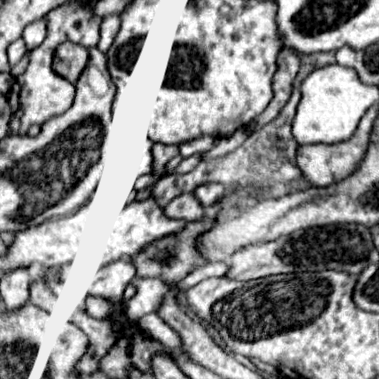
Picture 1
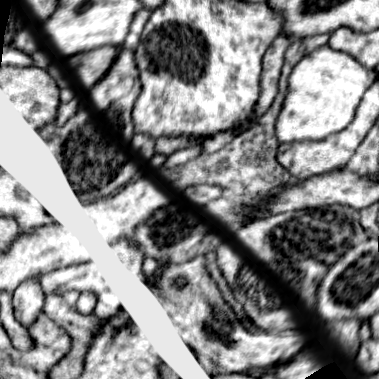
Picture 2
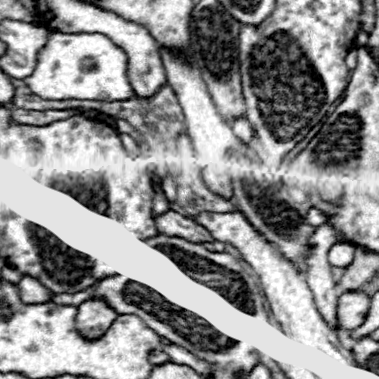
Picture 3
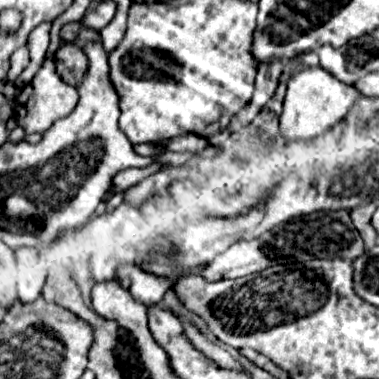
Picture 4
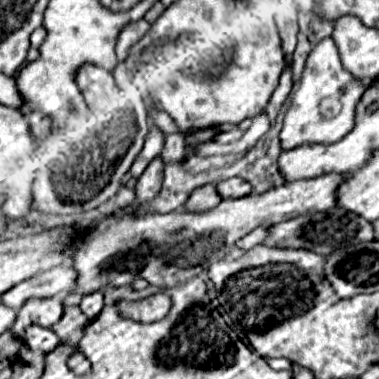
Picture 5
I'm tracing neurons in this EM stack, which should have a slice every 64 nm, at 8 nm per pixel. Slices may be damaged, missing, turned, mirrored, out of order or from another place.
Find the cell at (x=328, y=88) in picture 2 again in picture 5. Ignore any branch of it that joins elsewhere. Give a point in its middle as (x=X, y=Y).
(x=323, y=111)

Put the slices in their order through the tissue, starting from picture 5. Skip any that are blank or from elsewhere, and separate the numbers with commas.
5, 3, 2, 1, 4

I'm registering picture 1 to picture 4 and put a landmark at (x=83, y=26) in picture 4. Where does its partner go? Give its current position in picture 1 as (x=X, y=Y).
(x=79, y=18)

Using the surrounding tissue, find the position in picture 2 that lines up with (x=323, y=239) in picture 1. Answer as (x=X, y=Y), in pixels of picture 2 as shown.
(x=307, y=222)

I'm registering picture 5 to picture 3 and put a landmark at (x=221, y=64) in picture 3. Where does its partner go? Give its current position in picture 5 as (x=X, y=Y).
(x=299, y=235)

